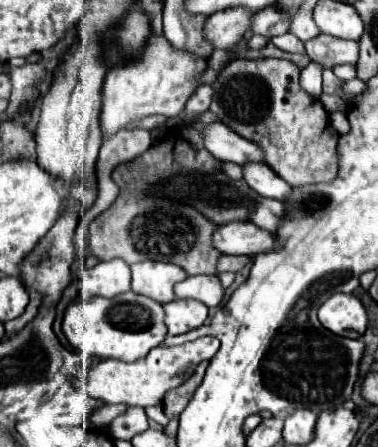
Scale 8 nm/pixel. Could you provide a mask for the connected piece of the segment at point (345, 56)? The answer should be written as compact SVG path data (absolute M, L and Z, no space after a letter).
M318 35L304 43L312 61L322 67L334 67L338 63L358 63L358 41L346 41L332 35Z

